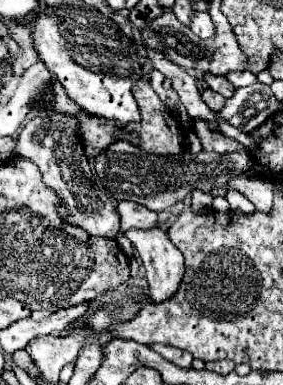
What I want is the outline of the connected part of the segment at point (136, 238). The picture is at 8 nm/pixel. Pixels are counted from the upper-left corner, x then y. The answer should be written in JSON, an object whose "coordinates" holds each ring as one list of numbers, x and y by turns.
{"coordinates":[[161,229,153,231,127,231,127,239,143,259,143,267,149,281,149,295,153,303,171,299,183,279,183,255,169,243,169,237]]}

